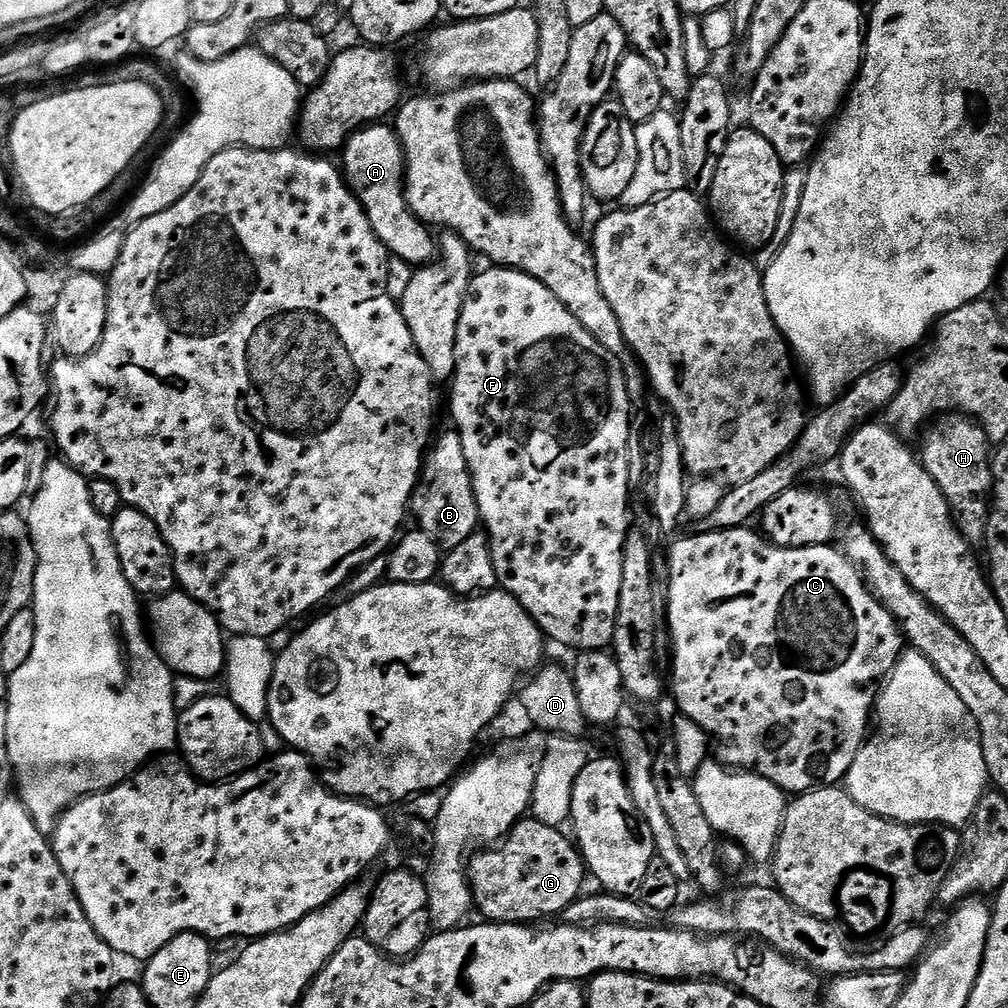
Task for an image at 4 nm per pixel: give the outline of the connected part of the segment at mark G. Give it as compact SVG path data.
M523 818L513 825L510 835L499 846L480 850L466 864L468 885L472 889L475 911L481 912L485 921L493 924L526 924L544 922L547 916L559 917L568 907L579 900L586 880L586 865L580 849L571 839L563 836L560 828L551 828L535 818Z

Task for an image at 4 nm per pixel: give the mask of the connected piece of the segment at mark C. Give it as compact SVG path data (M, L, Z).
M745 526L742 528L731 528L730 530L718 530L717 532L702 532L697 531L696 536L684 536L681 540L679 538L671 541L672 549L666 553L666 561L668 566L668 596L666 605L668 605L668 632L672 635L672 680L670 676L670 692L676 695L676 704L681 708L683 715L693 720L694 723L700 727L705 734L713 741L716 740L720 745L715 745L714 756L720 764L727 766L732 770L739 770L742 772L753 772L755 776L766 778L770 782L774 782L774 786L778 786L781 793L799 794L802 792L812 792L816 788L831 788L839 785L841 781L847 777L850 766L854 766L854 758L858 758L860 749L864 747L865 740L870 735L870 725L874 720L874 709L876 701L879 697L882 685L891 676L892 671L896 669L896 663L900 661L900 657L906 648L906 641L904 633L900 630L900 625L897 624L895 618L891 616L887 610L884 609L883 604L877 600L872 589L868 587L865 579L860 574L859 568L855 564L850 563L848 557L844 555L839 547L832 544L815 544L814 546L806 546L805 548L779 548L771 540L765 538L759 531L753 530L751 527Z

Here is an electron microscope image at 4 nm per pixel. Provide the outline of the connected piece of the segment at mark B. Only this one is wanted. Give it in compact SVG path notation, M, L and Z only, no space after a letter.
M455 430L442 433L440 441L437 444L435 441L431 449L430 464L431 460L433 476L428 484L428 493L424 496L424 505L420 508L418 528L430 534L441 549L447 550L458 546L458 542L466 542L466 538L481 527L478 502L472 489L472 475L466 462L466 450L462 450L460 433Z

